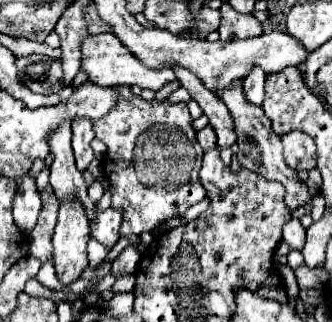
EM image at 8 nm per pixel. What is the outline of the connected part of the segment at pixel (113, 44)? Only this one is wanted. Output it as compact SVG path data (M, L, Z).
M98 34L98 36L88 36L82 44L82 70L88 74L92 82L100 84L110 84L110 86L140 86L140 88L150 88L154 92L162 90L166 84L174 82L174 72L172 68L160 68L152 70L142 64L142 60L128 52L128 48L112 34Z

